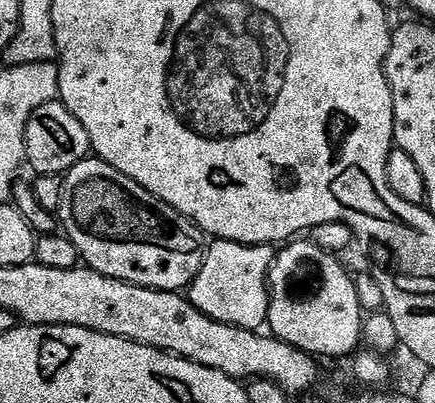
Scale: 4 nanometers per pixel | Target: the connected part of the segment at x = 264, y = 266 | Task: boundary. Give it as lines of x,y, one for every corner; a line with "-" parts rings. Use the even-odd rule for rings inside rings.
222,239
214,244
207,249
201,271
189,286
189,300
214,321
262,330
268,324
267,313
271,309
269,278
276,250
269,245
242,245

